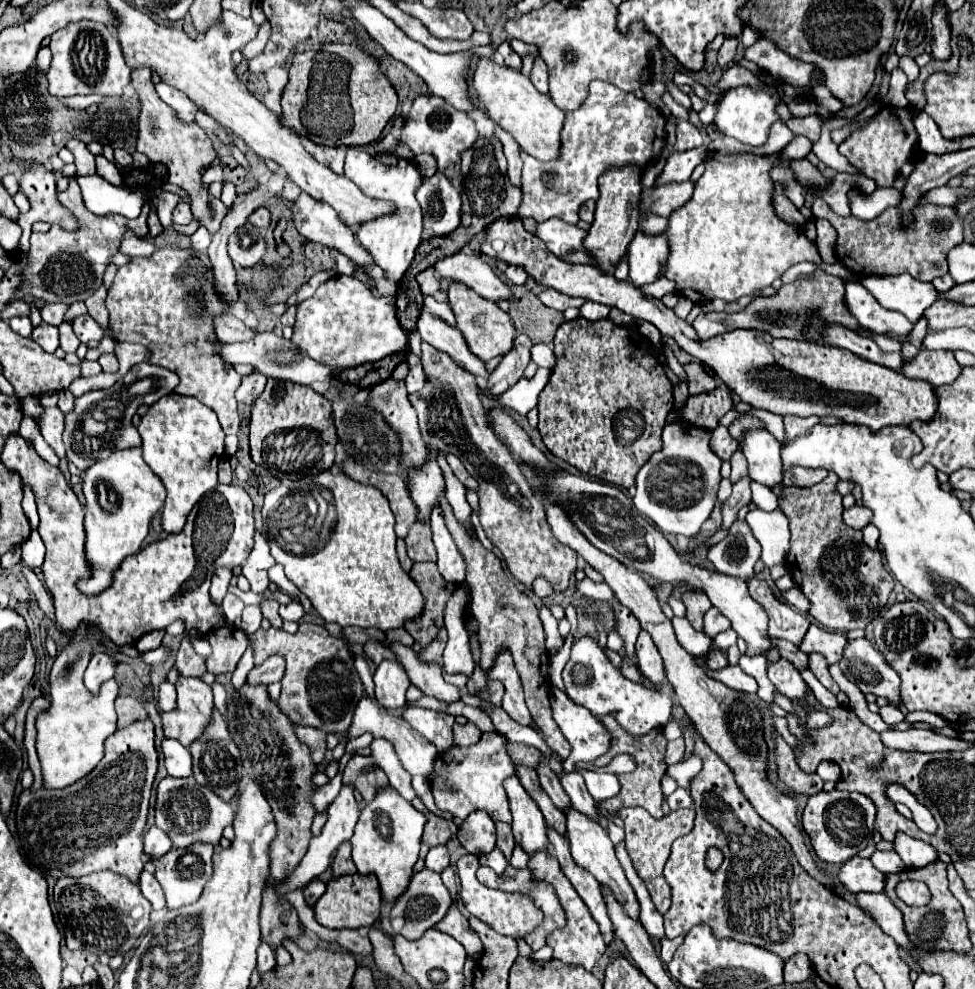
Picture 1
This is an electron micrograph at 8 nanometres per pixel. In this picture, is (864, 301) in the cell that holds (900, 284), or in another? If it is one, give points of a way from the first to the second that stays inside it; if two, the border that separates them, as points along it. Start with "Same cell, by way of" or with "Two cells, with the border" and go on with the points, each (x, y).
Two cells, with the border (857, 280), (865, 289), (869, 290), (869, 293), (875, 297), (881, 307), (902, 313), (914, 324)

